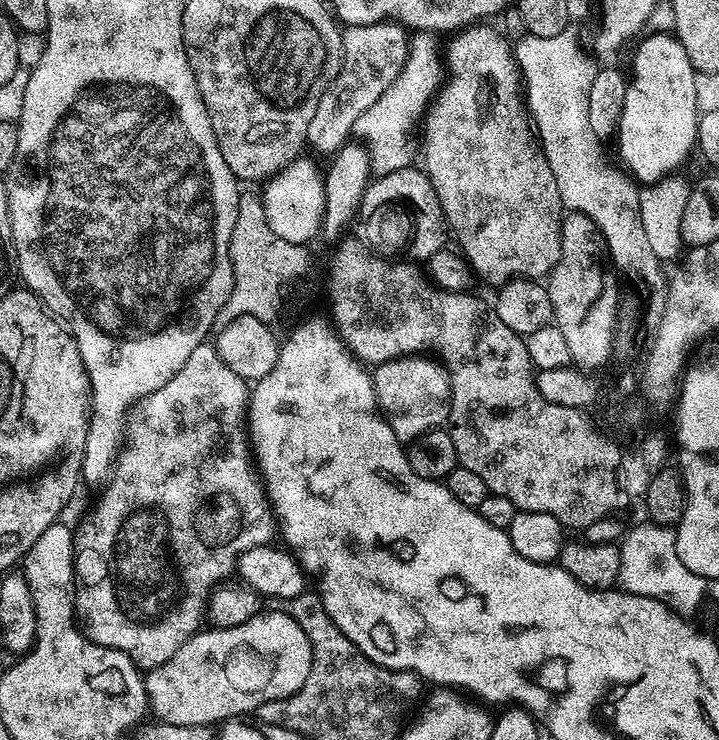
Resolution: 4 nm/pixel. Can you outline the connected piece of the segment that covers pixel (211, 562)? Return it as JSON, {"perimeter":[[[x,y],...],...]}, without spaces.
{"perimeter":[[[205,342],[197,346],[194,354],[186,358],[186,366],[182,366],[182,370],[178,370],[178,374],[174,374],[174,378],[170,378],[166,386],[158,386],[158,390],[146,394],[137,404],[132,405],[124,421],[122,447],[116,453],[110,479],[102,488],[104,493],[93,506],[92,513],[80,525],[75,525],[72,545],[76,559],[76,618],[79,627],[92,643],[124,652],[141,670],[157,668],[162,666],[162,662],[174,658],[180,647],[192,635],[201,631],[212,589],[227,581],[231,577],[228,575],[236,572],[236,561],[240,555],[255,544],[266,544],[273,539],[271,536],[272,532],[274,536],[274,517],[262,481],[250,459],[250,437],[246,427],[249,395],[249,385],[242,378],[238,378],[238,374],[234,374],[230,366],[222,362],[211,343]]]}

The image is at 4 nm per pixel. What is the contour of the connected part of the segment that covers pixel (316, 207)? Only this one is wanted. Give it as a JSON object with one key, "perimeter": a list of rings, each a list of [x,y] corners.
{"perimeter":[[[297,158],[276,173],[263,185],[262,199],[264,201],[264,213],[266,222],[270,222],[270,230],[278,234],[280,238],[286,238],[286,242],[307,245],[308,240],[315,238],[324,228],[324,172],[316,169],[316,164],[312,160]]]}

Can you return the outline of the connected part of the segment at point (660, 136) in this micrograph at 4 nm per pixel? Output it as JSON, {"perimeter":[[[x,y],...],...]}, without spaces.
{"perimeter":[[[675,35],[650,36],[637,46],[626,90],[626,107],[620,119],[618,141],[624,151],[624,160],[628,163],[627,171],[637,181],[642,180],[640,182],[643,185],[650,185],[663,176],[675,173],[676,167],[697,147],[696,80],[698,73],[690,66],[690,58],[686,58],[686,50],[682,50]]]}

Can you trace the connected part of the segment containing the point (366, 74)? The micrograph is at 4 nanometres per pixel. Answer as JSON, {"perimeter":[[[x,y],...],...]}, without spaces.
{"perimeter":[[[389,22],[370,26],[354,26],[353,28],[345,27],[342,32],[344,61],[340,72],[332,81],[332,85],[322,94],[322,98],[318,102],[318,110],[314,110],[314,118],[310,118],[308,144],[316,147],[320,152],[335,154],[339,152],[343,144],[349,143],[354,122],[358,122],[358,118],[362,118],[362,114],[366,114],[366,110],[370,110],[370,106],[374,106],[374,102],[378,102],[378,98],[382,98],[382,94],[386,94],[386,90],[398,78],[408,57],[409,47],[409,33],[398,24]]]}

